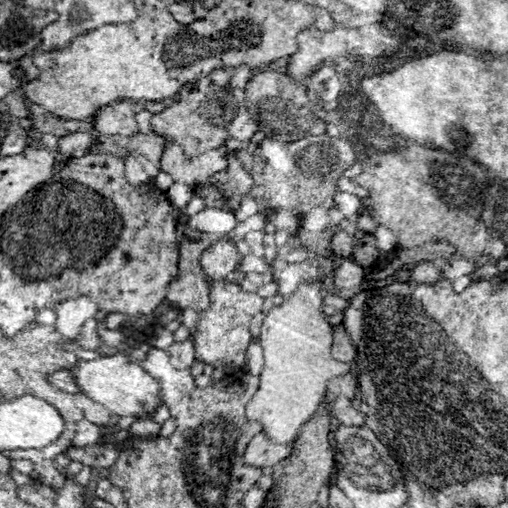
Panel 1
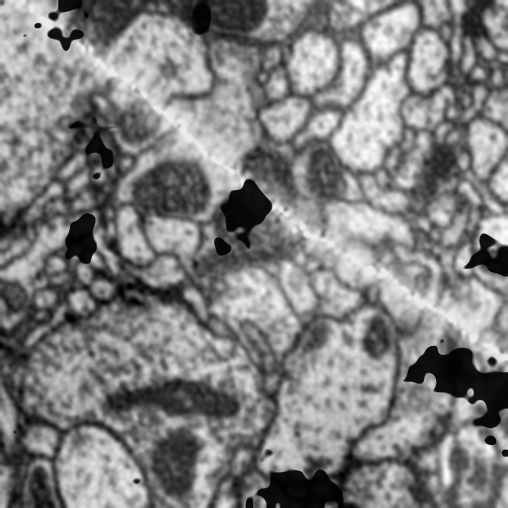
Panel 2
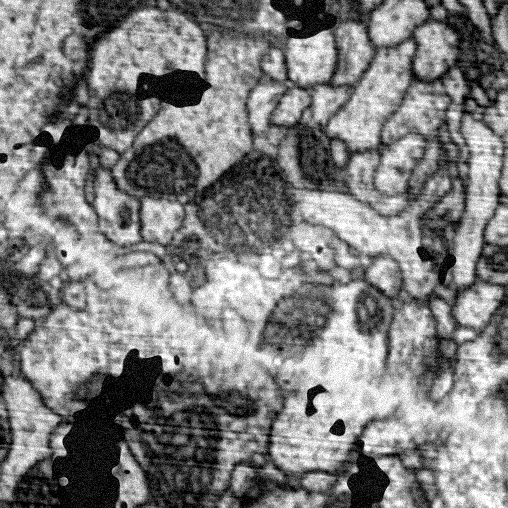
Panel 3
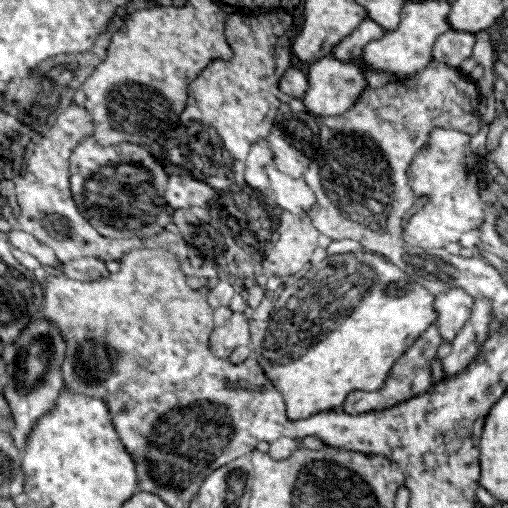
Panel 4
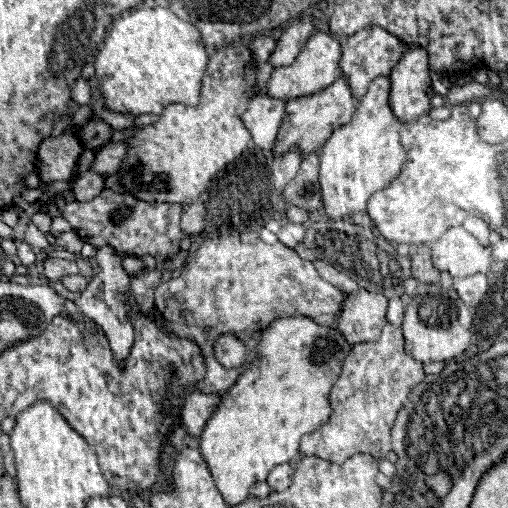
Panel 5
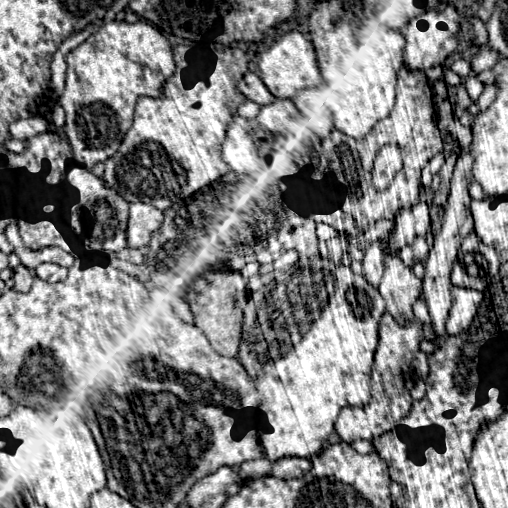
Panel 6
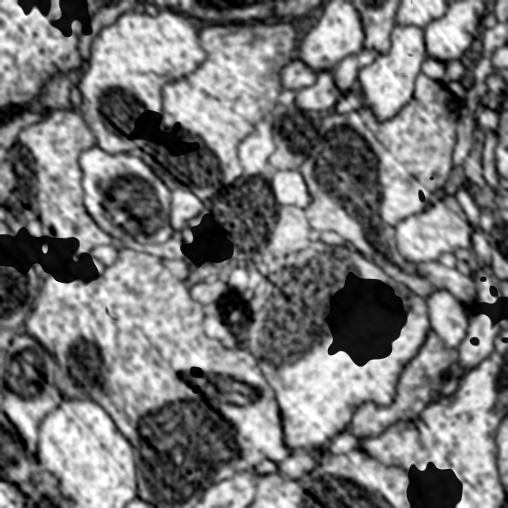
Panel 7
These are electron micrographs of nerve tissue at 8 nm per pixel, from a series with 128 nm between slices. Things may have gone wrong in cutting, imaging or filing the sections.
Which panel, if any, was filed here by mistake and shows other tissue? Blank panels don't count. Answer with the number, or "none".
1

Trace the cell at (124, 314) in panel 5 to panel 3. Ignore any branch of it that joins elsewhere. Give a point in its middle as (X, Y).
(119, 213)

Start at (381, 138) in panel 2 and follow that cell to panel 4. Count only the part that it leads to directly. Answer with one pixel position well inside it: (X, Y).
(405, 52)

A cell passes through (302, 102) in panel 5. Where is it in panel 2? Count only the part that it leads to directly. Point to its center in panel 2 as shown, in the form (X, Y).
(347, 88)

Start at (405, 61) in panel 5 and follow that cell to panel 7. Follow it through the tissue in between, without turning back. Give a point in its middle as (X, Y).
(447, 40)

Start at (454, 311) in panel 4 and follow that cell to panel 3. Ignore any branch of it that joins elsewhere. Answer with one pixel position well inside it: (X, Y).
(356, 223)

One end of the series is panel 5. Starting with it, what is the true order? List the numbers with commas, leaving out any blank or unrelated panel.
5, 2, 3, 6, 7, 4

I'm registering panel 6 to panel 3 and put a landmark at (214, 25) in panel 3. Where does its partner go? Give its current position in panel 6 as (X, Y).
(181, 46)

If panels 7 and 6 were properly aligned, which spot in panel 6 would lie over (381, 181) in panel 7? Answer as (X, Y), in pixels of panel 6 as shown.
(374, 184)

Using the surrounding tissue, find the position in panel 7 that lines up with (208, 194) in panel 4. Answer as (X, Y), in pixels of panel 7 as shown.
(208, 199)

